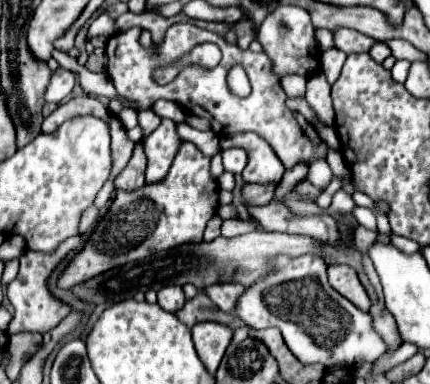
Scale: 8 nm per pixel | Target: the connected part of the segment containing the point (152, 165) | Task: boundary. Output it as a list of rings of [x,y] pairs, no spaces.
[[[162,119],[158,129],[144,139],[144,151],[148,157],[146,183],[162,181],[166,177],[180,143],[182,139],[178,137],[176,123],[172,119]]]

